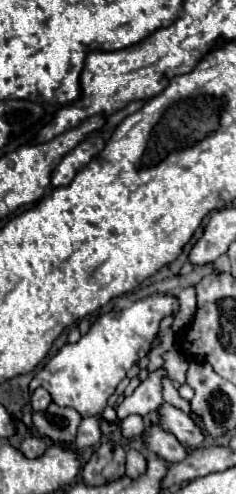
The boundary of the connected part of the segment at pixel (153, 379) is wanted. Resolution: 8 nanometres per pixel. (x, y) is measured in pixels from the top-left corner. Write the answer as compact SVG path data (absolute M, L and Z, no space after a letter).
M160 367L156 369L154 373L150 373L138 387L136 391L126 397L118 407L116 407L116 413L118 413L118 419L124 419L132 413L138 413L138 415L148 415L152 411L156 411L164 399L162 399L162 379L166 377L166 369Z

